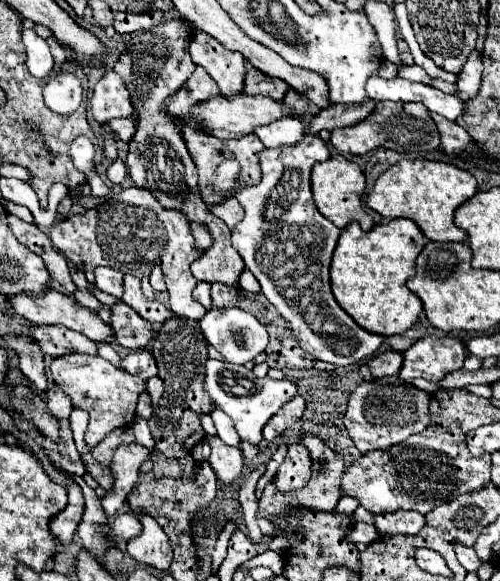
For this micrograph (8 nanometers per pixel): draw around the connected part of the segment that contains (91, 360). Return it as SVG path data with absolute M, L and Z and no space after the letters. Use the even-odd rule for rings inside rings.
M66 355L64 359L52 359L50 365L54 383L72 399L72 405L88 411L90 423L86 429L86 445L96 447L112 429L130 427L136 415L136 403L140 391L146 389L142 379L128 375L124 369L116 369L100 355Z

